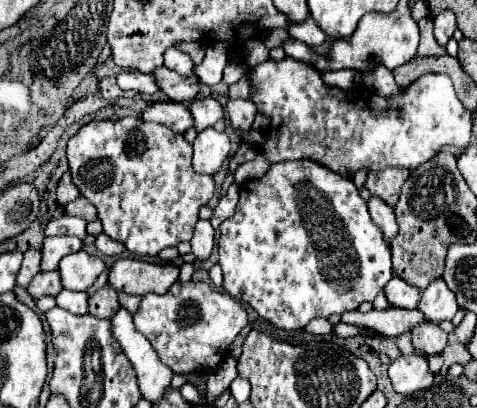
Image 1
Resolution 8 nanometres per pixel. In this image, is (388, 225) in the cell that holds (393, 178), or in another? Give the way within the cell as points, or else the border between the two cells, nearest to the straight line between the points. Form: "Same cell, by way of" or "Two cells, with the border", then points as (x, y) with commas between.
Two cells, with the border (371, 197), (381, 198), (381, 201), (386, 202), (386, 204), (388, 204), (390, 208), (394, 209)

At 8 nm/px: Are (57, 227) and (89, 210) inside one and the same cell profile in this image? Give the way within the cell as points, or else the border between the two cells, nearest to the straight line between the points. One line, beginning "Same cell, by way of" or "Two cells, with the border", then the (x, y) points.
Two cells, with the border (62, 213), (66, 213), (70, 216), (77, 216), (78, 218), (83, 218), (87, 223)

